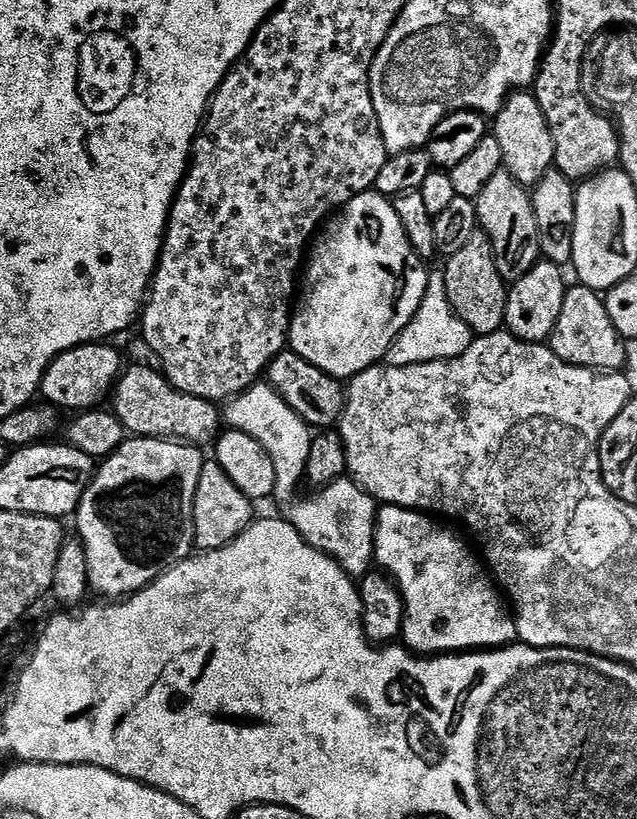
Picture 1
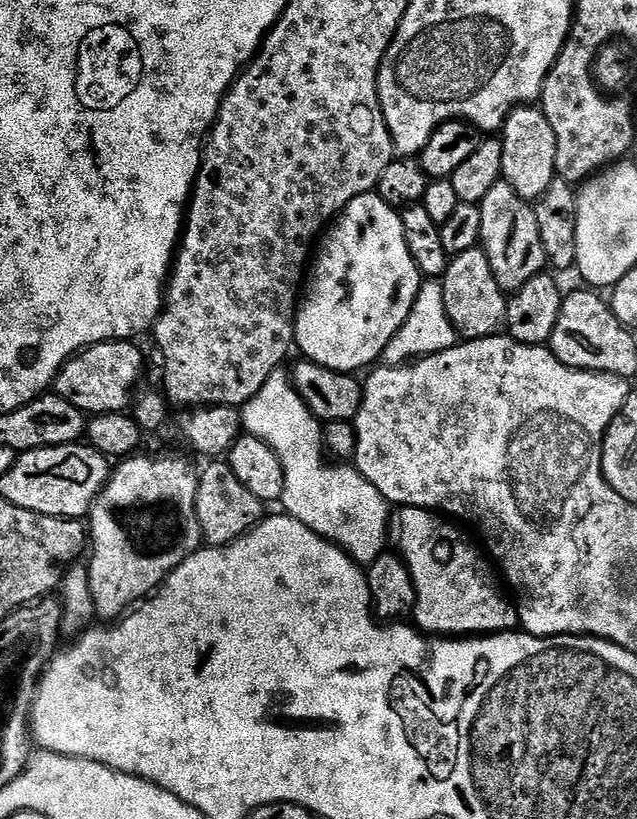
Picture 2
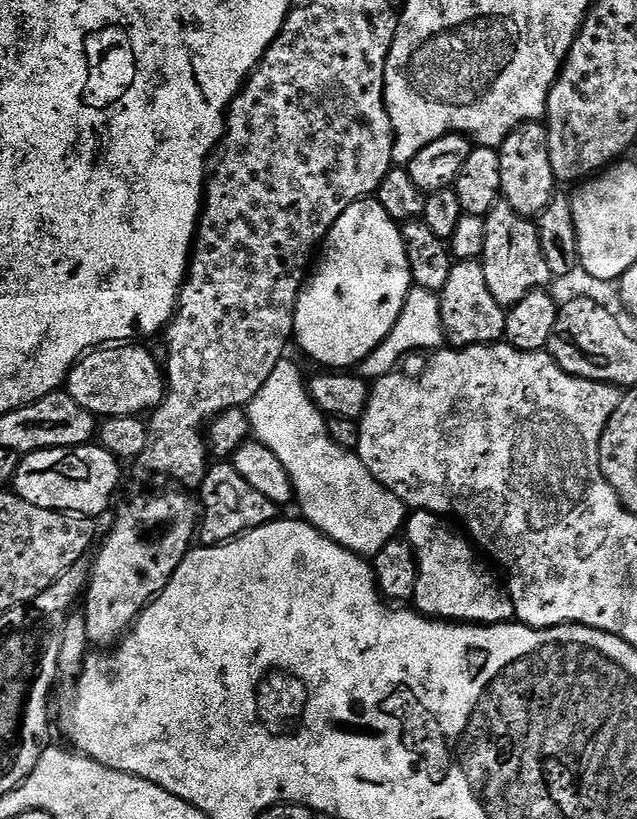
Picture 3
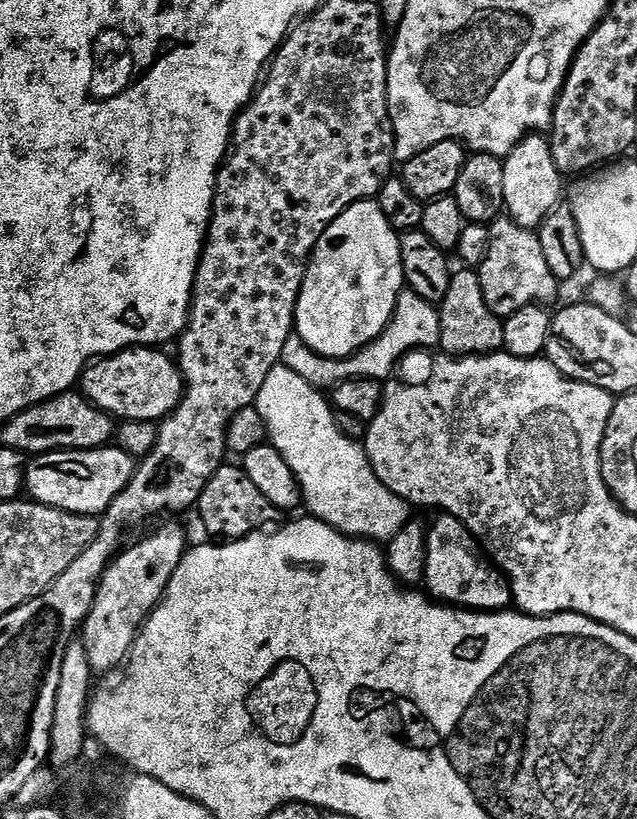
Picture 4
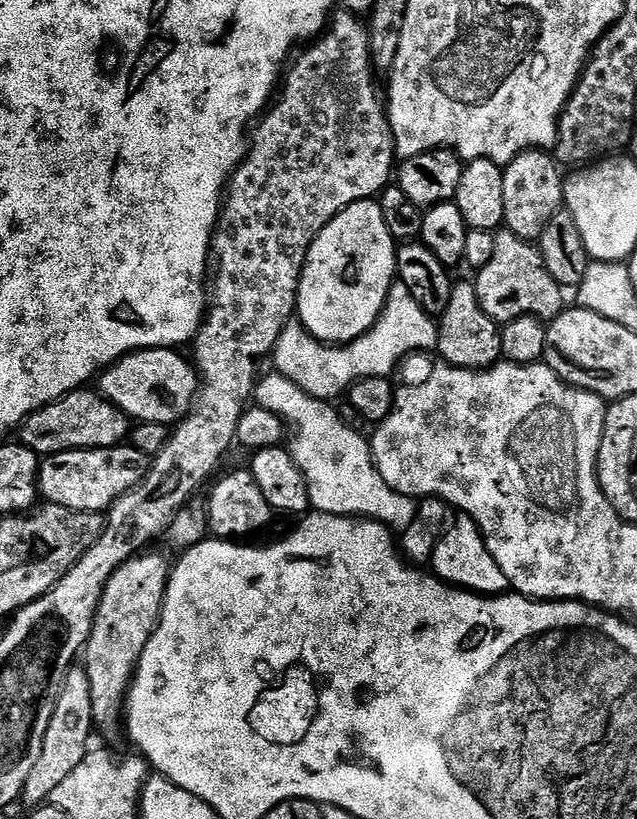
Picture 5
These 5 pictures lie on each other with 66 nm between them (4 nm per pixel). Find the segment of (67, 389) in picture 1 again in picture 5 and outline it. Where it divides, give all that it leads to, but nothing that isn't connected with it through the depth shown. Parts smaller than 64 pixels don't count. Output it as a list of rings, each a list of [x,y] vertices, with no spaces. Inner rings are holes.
[[[142,348],[138,352],[130,352],[115,364],[108,365],[99,373],[98,391],[105,396],[118,410],[122,410],[133,421],[145,424],[158,422],[175,426],[192,411],[193,403],[198,395],[198,373],[187,359],[179,356],[176,348]]]

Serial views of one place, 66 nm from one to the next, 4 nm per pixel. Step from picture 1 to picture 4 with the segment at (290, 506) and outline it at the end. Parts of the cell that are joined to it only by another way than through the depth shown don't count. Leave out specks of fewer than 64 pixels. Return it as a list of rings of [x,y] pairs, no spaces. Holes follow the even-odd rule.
[[[283,362],[274,366],[270,374],[266,374],[266,382],[262,382],[262,390],[258,390],[258,398],[255,405],[256,413],[262,418],[267,443],[286,458],[286,466],[294,470],[294,478],[298,478],[300,495],[303,507],[309,508],[315,519],[326,522],[334,530],[338,530],[344,536],[355,536],[357,540],[370,540],[373,542],[387,542],[393,540],[413,519],[414,508],[408,501],[402,499],[394,490],[390,490],[374,474],[374,466],[368,457],[368,451],[364,449],[359,440],[352,440],[336,421],[337,413],[334,411],[329,397],[319,388],[315,388],[306,378],[301,378],[290,370]]]

